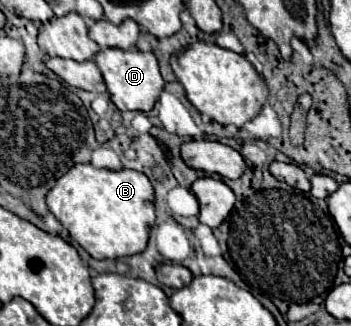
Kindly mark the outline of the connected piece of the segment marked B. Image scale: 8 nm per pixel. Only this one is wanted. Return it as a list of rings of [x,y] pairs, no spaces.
[[[91,163],[73,165],[63,177],[57,179],[55,187],[47,193],[49,211],[69,231],[71,239],[77,241],[93,259],[117,259],[145,251],[149,231],[155,225],[155,191],[145,173],[135,169],[97,169]]]

